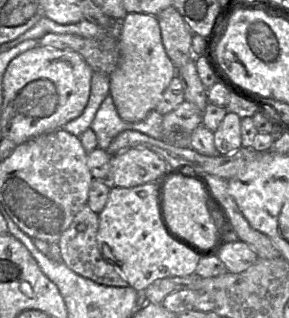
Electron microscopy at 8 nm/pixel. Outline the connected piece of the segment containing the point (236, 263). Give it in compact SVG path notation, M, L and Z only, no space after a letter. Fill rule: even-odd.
M225 238L216 247L214 256L218 256L228 272L241 273L252 266L259 258L256 252L245 242L229 241Z

